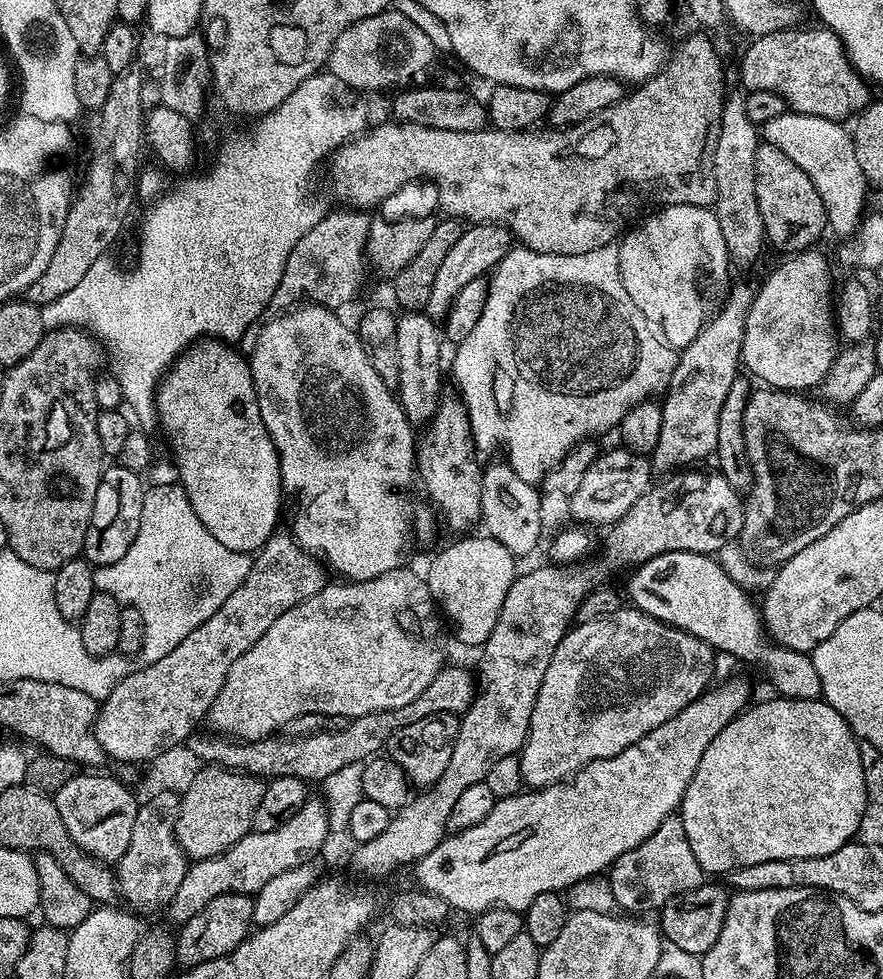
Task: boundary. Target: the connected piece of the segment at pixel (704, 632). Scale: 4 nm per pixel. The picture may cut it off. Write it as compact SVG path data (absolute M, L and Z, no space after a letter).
M667 552L645 561L628 580L631 607L680 628L706 642L717 653L725 652L757 668L781 697L790 700L819 700L822 678L814 670L807 652L783 648L764 631L761 609L728 577L728 572L711 555L702 552Z

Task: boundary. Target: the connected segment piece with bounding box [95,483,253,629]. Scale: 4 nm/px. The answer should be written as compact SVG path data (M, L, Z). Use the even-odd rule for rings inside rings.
M160 484L145 491L138 534L118 562L95 569L96 590L110 594L122 606L138 610L145 626L150 622L154 602L162 602L177 612L183 624L194 629L216 612L217 605L208 600L215 601L221 595L220 576L243 578L250 574L253 557L222 546L194 514L183 487L173 484Z

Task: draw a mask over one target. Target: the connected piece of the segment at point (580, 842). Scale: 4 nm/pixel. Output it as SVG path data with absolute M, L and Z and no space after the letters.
M736 680L722 685L721 688L709 687L698 699L690 702L690 706L686 706L678 714L674 714L674 718L670 718L670 722L662 722L662 726L650 730L650 734L638 738L638 742L634 742L634 746L626 746L626 750L622 750L622 754L614 754L614 758L602 758L590 762L583 768L579 768L569 779L562 780L558 784L551 784L535 790L521 790L515 796L499 797L494 810L490 810L490 814L486 814L486 818L482 818L482 822L478 822L478 826L470 826L466 830L445 836L441 844L434 846L434 850L430 850L430 854L426 854L426 858L416 861L414 871L416 871L416 880L420 883L417 885L423 891L440 897L449 909L455 911L457 908L460 912L479 914L488 912L492 908L509 908L524 914L530 904L534 902L534 898L537 898L538 894L542 894L543 891L560 894L580 880L590 880L607 873L614 861L622 858L622 854L626 854L626 850L634 850L634 846L642 846L642 842L646 842L646 838L650 838L650 834L654 834L654 830L658 830L658 826L662 826L662 822L666 822L666 818L679 809L682 798L686 794L686 786L690 786L690 778L694 778L694 770L698 770L698 762L702 762L702 754L706 754L706 746L710 746L710 742L714 742L714 738L718 738L718 734L722 734L722 730L726 730L728 723L749 707L749 704L747 686L739 684Z

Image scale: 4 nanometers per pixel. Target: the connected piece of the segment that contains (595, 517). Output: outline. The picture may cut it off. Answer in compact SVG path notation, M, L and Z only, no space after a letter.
M623 446L612 448L609 452L601 451L590 470L582 474L582 483L578 490L574 490L574 494L567 497L568 512L576 519L573 521L584 526L611 526L618 518L622 518L622 514L626 514L626 510L630 510L630 506L634 506L634 502L638 502L638 498L642 498L653 480L652 462L647 455L640 455Z

